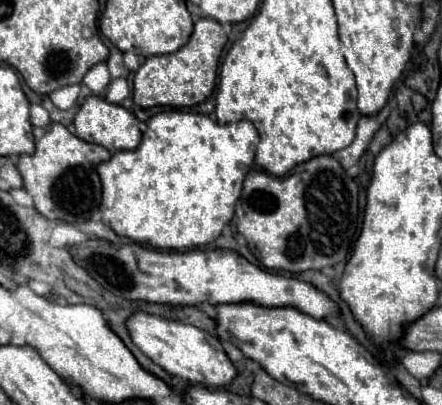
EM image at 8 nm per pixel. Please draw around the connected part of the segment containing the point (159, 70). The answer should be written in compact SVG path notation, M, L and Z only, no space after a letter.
M198 19L188 43L170 55L148 57L134 75L134 103L140 107L192 107L206 101L216 85L218 63L228 37L224 27L214 19Z

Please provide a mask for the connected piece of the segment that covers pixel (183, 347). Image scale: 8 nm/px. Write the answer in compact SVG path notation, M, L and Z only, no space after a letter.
M134 313L126 325L128 325L134 345L170 375L182 377L190 383L198 383L204 387L226 387L238 375L220 339L210 335L208 331L202 331L194 325L178 323L172 319L164 319L158 315L148 315L148 313Z

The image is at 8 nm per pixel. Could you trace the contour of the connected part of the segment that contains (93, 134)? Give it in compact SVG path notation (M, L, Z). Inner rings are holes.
M90 95L84 99L80 111L74 117L74 127L76 127L76 137L80 137L82 141L88 143L98 143L102 147L106 147L110 153L116 151L124 151L124 149L136 149L140 145L142 133L138 129L138 119L126 111L122 105L114 105L108 103L106 99L98 97L98 95Z

